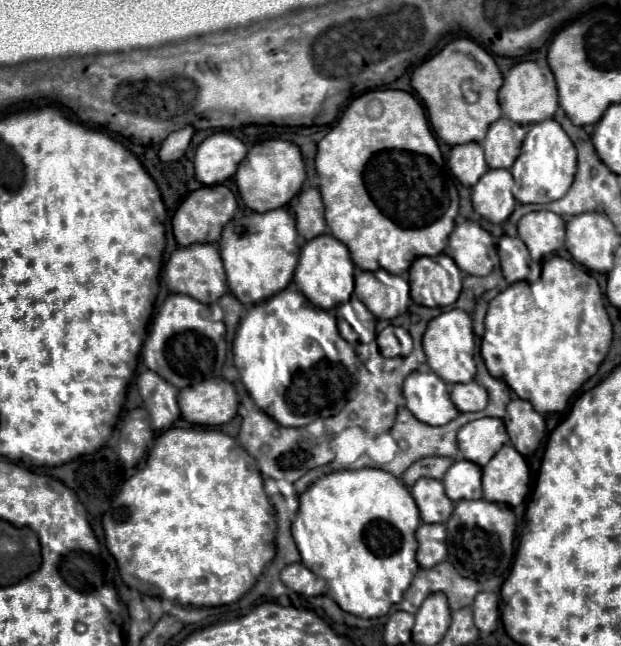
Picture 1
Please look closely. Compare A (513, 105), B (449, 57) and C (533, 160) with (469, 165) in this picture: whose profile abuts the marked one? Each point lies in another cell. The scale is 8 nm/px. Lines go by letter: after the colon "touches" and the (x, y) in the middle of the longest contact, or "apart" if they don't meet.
A: apart
B: touches (464, 143)
C: apart

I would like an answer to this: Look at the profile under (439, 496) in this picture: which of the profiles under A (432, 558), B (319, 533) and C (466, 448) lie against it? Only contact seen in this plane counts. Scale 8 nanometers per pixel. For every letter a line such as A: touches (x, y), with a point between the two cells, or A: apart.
A: touches (433, 523)
B: touches (416, 504)
C: apart

